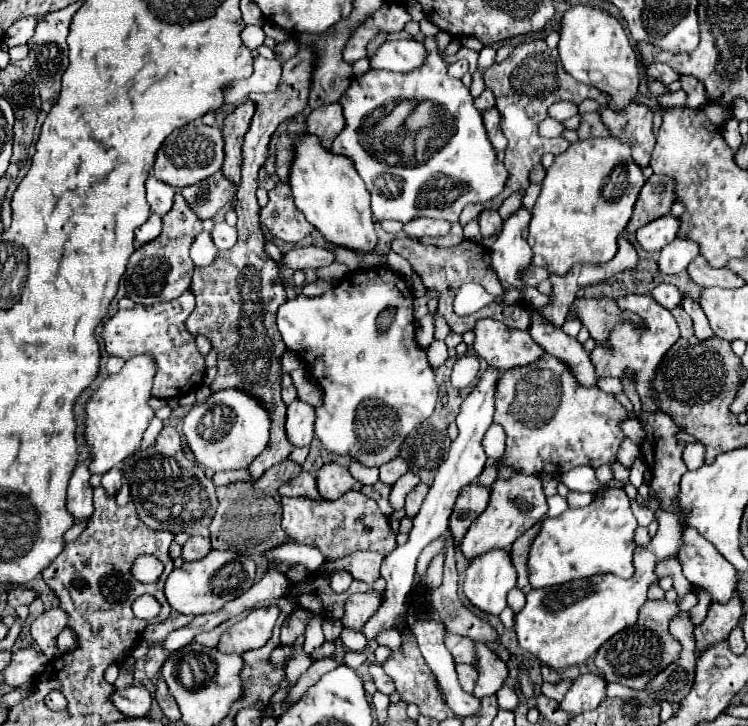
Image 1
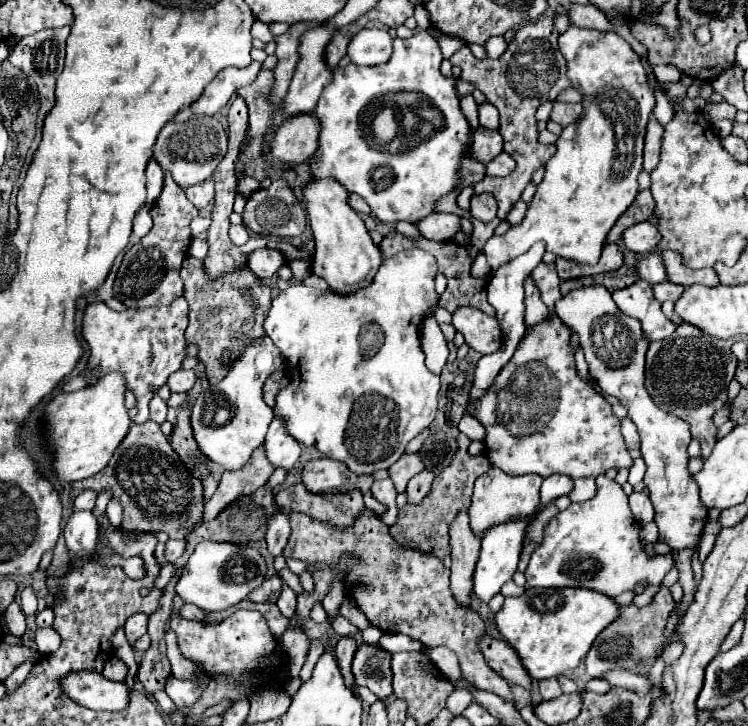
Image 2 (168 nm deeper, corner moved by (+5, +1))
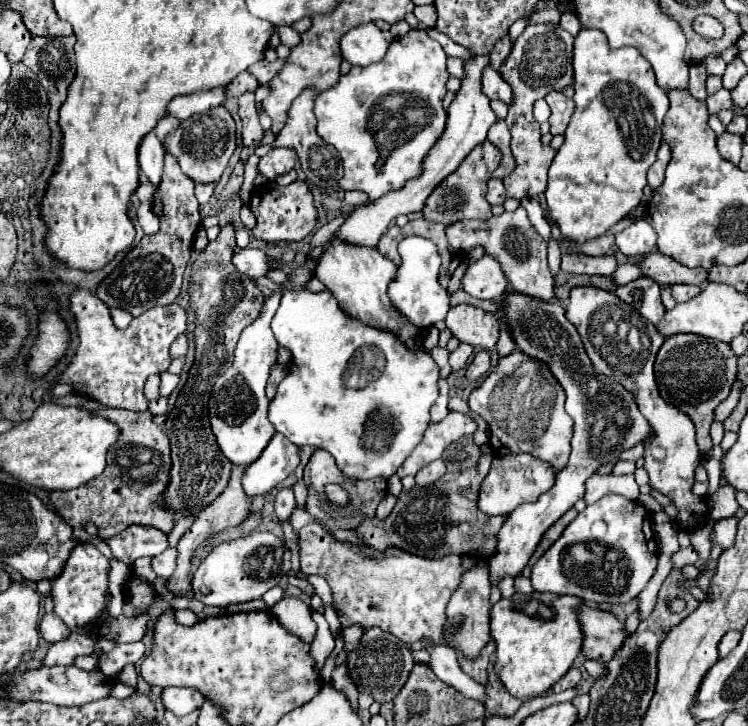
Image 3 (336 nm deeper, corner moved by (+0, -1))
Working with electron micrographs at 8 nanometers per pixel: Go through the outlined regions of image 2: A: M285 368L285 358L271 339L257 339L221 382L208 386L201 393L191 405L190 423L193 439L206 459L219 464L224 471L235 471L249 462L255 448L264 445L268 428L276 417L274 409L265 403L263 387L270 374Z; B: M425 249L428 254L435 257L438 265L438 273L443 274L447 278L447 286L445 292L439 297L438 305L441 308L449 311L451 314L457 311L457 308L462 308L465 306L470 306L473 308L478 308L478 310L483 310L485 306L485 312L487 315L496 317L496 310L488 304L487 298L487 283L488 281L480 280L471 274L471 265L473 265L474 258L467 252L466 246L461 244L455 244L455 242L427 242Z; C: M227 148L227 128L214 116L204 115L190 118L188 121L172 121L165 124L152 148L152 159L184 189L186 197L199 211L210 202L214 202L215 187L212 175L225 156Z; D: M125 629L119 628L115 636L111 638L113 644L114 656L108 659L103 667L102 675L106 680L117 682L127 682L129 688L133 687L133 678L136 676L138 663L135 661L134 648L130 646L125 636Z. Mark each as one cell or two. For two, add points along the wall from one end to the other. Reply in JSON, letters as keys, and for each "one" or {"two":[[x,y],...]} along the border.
{"A":"one","B":"one","C":{"two":[[211,178],[209,177],[184,189]]},"D":{"two":[[114,656],[120,658],[127,667],[124,680]]}}

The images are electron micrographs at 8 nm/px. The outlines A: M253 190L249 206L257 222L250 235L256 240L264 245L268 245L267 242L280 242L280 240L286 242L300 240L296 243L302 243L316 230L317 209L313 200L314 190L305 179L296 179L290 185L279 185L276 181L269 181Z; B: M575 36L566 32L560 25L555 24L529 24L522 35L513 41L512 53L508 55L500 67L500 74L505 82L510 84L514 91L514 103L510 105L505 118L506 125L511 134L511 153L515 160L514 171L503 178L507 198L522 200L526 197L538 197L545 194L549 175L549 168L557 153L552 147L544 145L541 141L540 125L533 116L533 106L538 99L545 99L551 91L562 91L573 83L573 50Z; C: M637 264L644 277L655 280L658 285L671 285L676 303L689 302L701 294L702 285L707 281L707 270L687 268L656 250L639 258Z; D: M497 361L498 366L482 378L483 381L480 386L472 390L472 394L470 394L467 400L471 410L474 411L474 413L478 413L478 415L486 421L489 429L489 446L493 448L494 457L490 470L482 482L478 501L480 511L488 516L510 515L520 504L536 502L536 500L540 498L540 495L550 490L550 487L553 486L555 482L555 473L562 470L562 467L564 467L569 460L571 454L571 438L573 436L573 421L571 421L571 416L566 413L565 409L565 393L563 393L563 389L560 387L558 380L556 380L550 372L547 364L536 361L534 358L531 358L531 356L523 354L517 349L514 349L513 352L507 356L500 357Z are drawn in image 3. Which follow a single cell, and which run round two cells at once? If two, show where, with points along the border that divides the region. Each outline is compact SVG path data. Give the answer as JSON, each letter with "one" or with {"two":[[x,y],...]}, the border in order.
{"A":"one","B":"one","C":{"two":[[671,285],[673,283],[690,283],[701,286]]},"D":{"two":[[494,456],[505,453],[528,452],[546,460],[555,472]]}}

